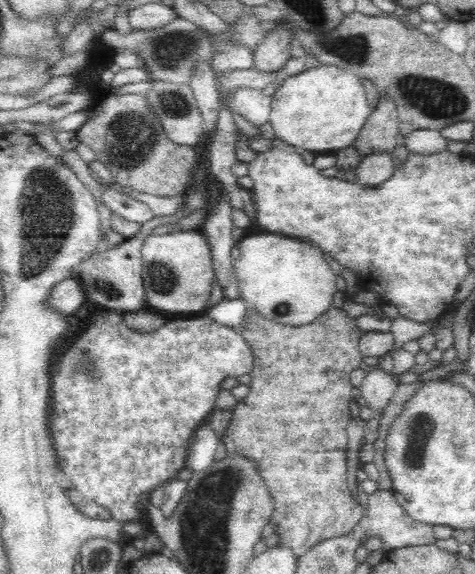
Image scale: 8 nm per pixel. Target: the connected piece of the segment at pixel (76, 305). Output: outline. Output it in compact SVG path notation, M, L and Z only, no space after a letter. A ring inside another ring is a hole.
M71 277L57 282L57 286L53 286L45 303L49 309L67 317L83 306L83 300L86 300L85 290L77 278Z

